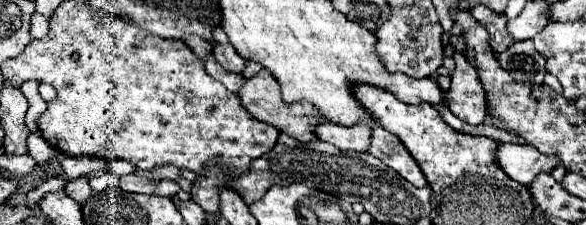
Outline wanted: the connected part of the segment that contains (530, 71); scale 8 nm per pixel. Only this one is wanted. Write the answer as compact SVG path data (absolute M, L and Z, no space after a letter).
M532 40L514 42L512 46L508 46L508 50L498 54L498 62L518 82L542 84L546 76L544 56L536 52Z

